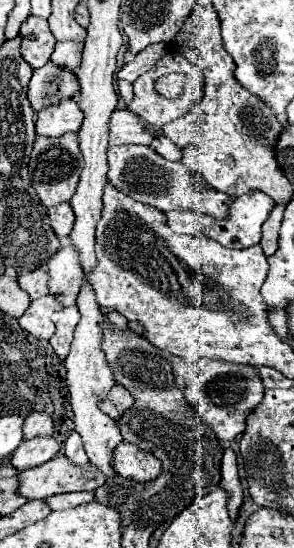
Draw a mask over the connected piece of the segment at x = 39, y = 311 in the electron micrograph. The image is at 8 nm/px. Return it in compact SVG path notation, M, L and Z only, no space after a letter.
M43 296L39 300L33 300L31 306L27 308L27 312L19 318L19 326L33 334L35 338L41 338L41 340L49 340L55 332L55 324L51 320L53 312L55 310L61 310L63 306L53 298L53 296Z

